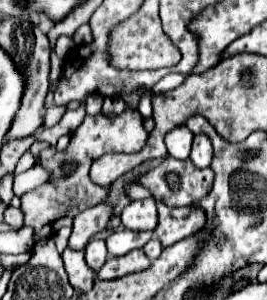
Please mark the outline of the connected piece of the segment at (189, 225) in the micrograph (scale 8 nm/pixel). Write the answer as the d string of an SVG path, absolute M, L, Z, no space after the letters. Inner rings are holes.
M156 201L158 209L158 224L156 237L160 239L162 247L170 247L204 227L206 215L202 209L192 207L168 207Z

